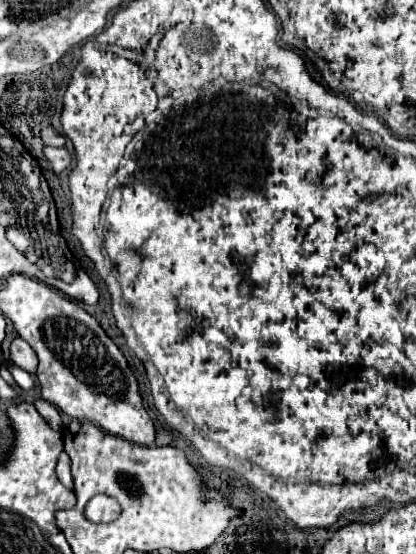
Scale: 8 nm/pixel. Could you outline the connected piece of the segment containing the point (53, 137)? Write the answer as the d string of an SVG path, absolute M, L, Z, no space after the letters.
M53 127L43 129L41 137L43 137L45 145L53 145L53 147L65 147L65 145L67 145L67 139L65 139L65 137L63 137L59 131L55 131Z

